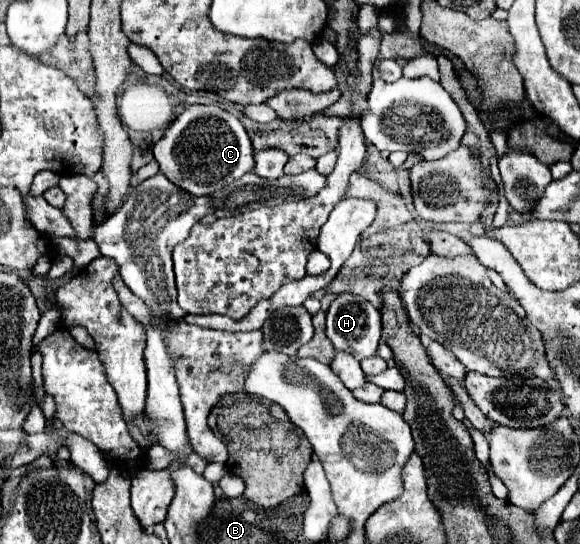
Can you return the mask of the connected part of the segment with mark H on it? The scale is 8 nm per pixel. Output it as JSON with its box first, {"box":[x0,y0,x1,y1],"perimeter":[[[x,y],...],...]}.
{"box":[326,294,382,360],"perimeter":[[[338,294],[326,312],[326,336],[330,338],[336,350],[350,352],[356,360],[364,360],[376,354],[380,342],[380,330],[382,330],[380,310],[362,296]]]}

